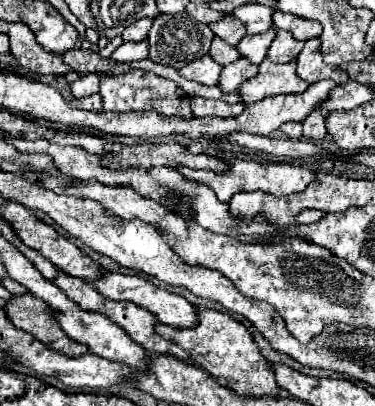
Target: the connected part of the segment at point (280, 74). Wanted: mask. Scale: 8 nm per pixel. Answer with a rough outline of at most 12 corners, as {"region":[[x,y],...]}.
{"region":[[295,60],[259,64],[239,88],[243,104],[267,96],[305,92]]}

